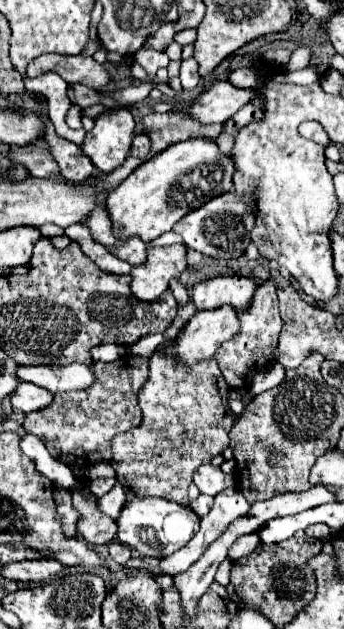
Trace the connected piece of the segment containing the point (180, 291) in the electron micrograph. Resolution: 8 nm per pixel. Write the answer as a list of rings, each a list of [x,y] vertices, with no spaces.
[[[177,276],[177,278],[173,278],[173,282],[171,282],[169,290],[173,292],[173,296],[175,296],[175,300],[177,300],[179,304],[185,304],[185,302],[189,302],[189,292],[187,292],[187,288],[181,284],[179,276]]]

